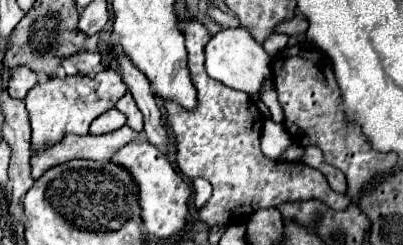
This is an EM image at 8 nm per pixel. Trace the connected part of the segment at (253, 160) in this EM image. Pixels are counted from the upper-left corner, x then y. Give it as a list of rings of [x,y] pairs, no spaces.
[[[189,20],[183,28],[187,46],[187,66],[191,82],[197,90],[195,110],[181,110],[173,100],[165,100],[167,126],[173,132],[177,148],[177,168],[183,176],[195,180],[205,178],[213,186],[213,196],[201,210],[201,218],[207,226],[213,224],[239,224],[245,222],[257,208],[275,208],[285,200],[323,200],[333,210],[345,210],[351,198],[347,194],[337,194],[329,188],[325,176],[307,166],[305,162],[279,162],[263,156],[259,148],[259,134],[263,128],[263,116],[251,98],[243,92],[233,92],[223,84],[215,84],[205,72],[205,44],[211,34],[207,28]]]

